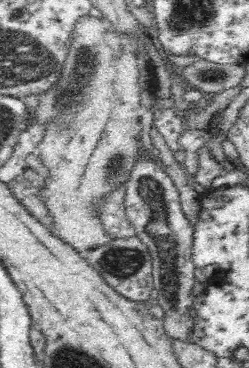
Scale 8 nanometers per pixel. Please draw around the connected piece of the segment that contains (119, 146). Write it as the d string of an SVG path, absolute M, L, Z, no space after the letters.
M80 16L68 44L64 61L66 66L59 70L58 82L38 95L40 104L36 106L36 112L31 114L31 121L43 128L42 140L36 144L35 157L48 168L50 174L48 178L43 178L48 187L37 191L50 215L47 230L54 238L62 240L83 256L112 240L99 217L101 204L130 178L131 170L139 159L140 136L147 131L148 113L142 107L138 80L138 40L135 39L134 33L116 31L116 26L104 16Z

